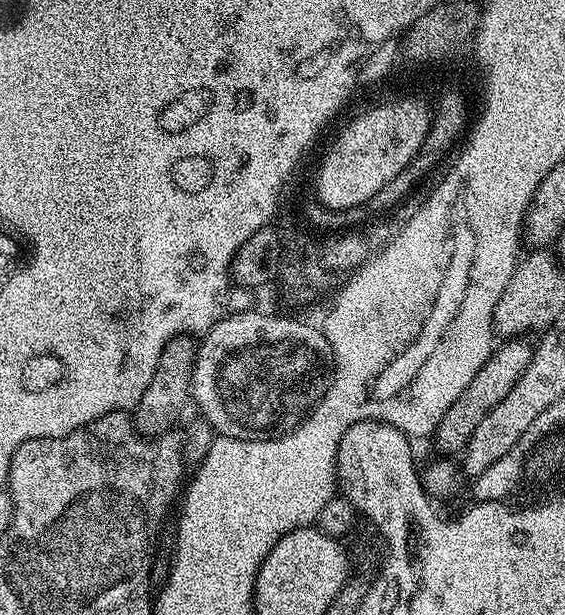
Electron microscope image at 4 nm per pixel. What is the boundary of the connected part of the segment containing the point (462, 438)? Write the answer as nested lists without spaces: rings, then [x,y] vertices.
[[[514,337],[503,342],[504,346],[497,348],[489,357],[487,363],[478,371],[478,375],[474,375],[474,379],[470,379],[470,387],[466,387],[466,391],[462,391],[462,395],[458,395],[458,400],[450,407],[450,411],[446,411],[446,415],[442,415],[442,423],[438,423],[434,434],[434,442],[436,441],[436,449],[441,458],[452,459],[463,454],[466,443],[470,443],[470,435],[474,435],[478,423],[482,423],[483,417],[493,409],[497,403],[502,403],[502,399],[506,399],[506,394],[514,387],[514,383],[518,383],[518,379],[522,379],[522,371],[526,371],[526,367],[530,367],[530,359],[534,348],[531,340],[524,337]]]

